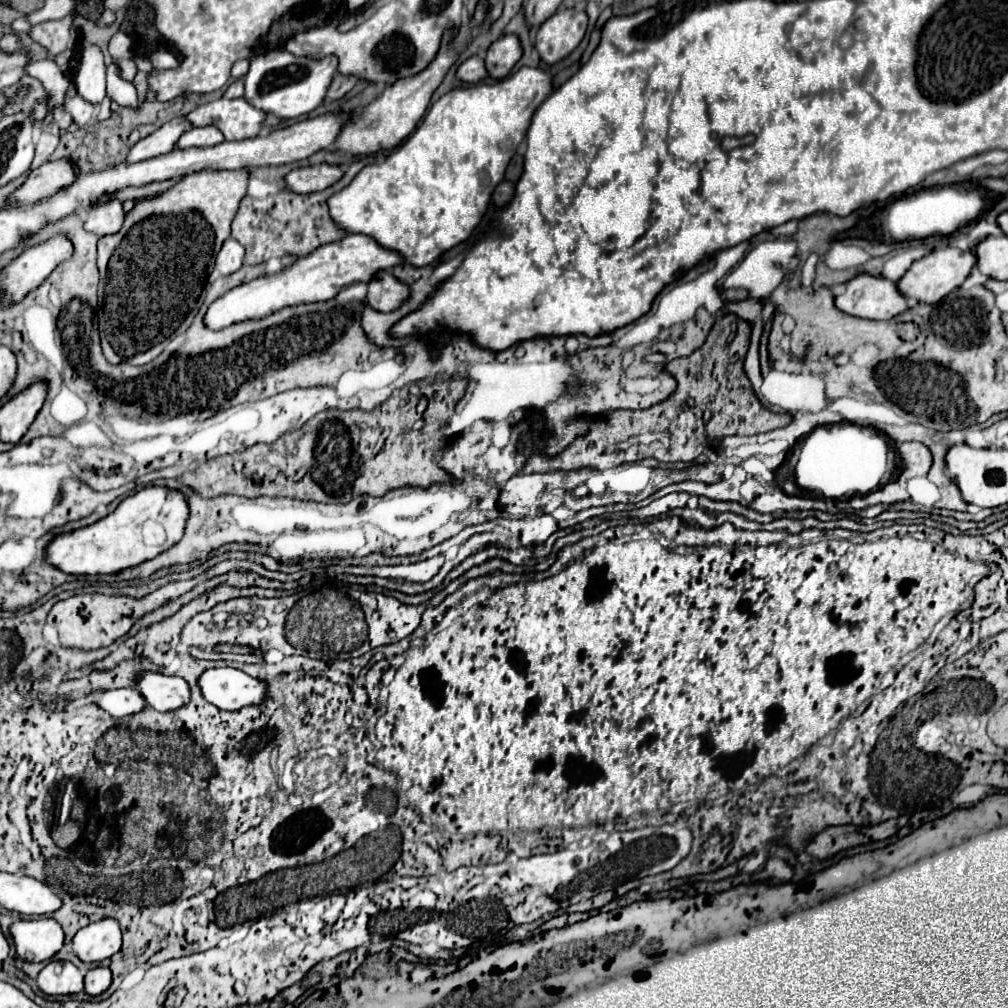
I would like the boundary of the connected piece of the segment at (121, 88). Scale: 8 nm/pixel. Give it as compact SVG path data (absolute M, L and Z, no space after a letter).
M109 64L107 68L107 96L115 100L119 106L127 106L133 110L139 110L139 98L135 92L135 86L119 76L119 68L115 64Z

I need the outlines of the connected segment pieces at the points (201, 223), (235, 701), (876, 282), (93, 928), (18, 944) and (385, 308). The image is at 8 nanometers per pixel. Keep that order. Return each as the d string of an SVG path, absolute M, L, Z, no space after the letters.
M245 168L243 170L203 170L203 172L187 174L175 186L171 186L169 190L165 190L157 196L151 196L151 198L137 200L133 210L125 216L125 222L123 222L121 230L115 232L115 234L107 234L107 236L99 238L99 242L97 242L97 268L99 268L101 282L99 282L99 312L97 314L99 314L99 334L101 334L103 354L111 364L121 364L121 362L147 364L147 362L151 362L153 358L157 358L163 352L163 348L171 342L171 336L177 330L181 330L185 320L193 314L197 298L199 298L199 294L201 294L201 290L207 282L207 276L209 276L209 264L213 262L215 254L221 250L223 240L229 238L229 234L231 234L229 232L231 220L237 212L237 204L241 202L241 198L247 192L247 178L249 178L249 170L245 170Z
M209 668L197 680L207 702L221 710L239 710L247 704L261 704L265 682L247 676L237 668Z
M857 274L845 284L845 292L835 296L835 306L855 318L865 318L865 320L891 320L893 316L901 314L907 310L907 300L897 292L897 286L881 276L871 276L871 274Z
M105 918L81 928L71 942L81 962L99 962L121 950L121 930L115 920Z
M51 918L13 920L9 932L17 956L27 962L51 960L63 948L63 930Z
M385 270L369 282L367 304L379 312L393 312L409 298L409 294L409 286Z

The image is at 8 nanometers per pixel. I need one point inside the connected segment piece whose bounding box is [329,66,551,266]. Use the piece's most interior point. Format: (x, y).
(432, 192)

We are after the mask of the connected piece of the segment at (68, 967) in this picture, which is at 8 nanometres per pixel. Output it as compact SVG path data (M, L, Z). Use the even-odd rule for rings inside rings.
M51 960L37 976L37 986L49 996L83 992L83 972L71 962Z

